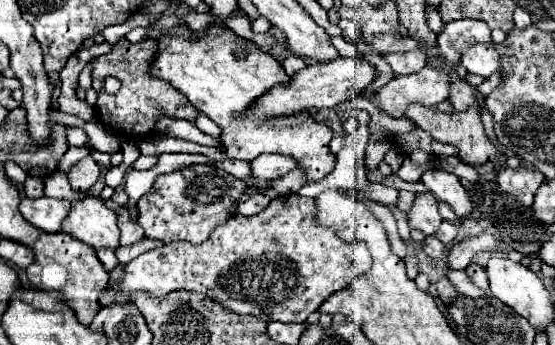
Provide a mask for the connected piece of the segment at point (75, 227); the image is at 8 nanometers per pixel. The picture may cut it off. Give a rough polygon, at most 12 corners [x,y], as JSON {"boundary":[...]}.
{"boundary":[[88,193],[70,203],[62,231],[114,249],[120,237],[116,213]]}

